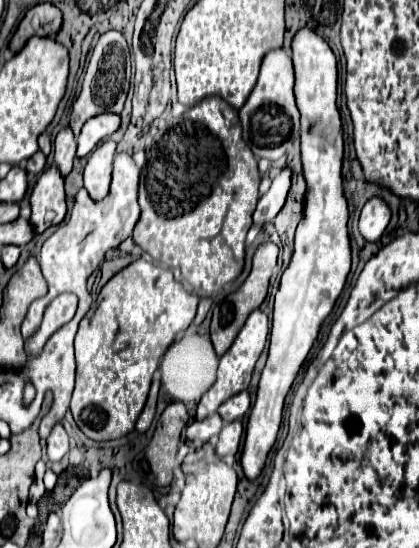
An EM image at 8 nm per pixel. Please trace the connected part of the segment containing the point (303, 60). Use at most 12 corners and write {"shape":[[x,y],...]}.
{"shape":[[336,57],[292,61],[308,183],[242,469],[260,475],[352,263]]}

